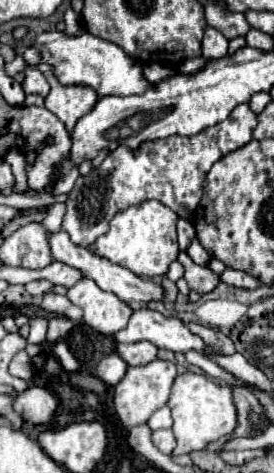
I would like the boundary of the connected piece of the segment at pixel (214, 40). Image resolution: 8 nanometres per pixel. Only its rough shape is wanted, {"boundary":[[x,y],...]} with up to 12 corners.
{"boundary":[[206,28],[202,40],[204,58],[228,54],[228,40],[216,28]]}

